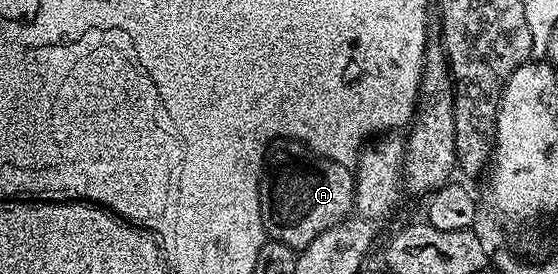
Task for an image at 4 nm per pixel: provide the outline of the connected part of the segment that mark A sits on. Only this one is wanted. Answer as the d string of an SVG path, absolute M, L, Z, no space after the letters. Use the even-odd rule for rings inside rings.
M281 138L268 145L264 174L260 178L260 217L265 233L276 241L297 250L306 247L318 235L353 215L356 207L356 177L353 169L325 156L318 156L305 144Z

